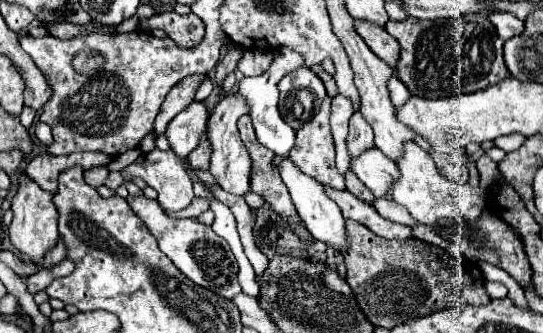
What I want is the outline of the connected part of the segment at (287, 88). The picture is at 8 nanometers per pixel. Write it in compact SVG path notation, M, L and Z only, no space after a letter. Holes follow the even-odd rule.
M302 67L298 71L288 73L280 83L280 115L282 119L296 131L300 125L308 123L322 105L322 99L326 97L324 83L314 75L308 67ZM300 93L310 93L310 101L300 101Z

